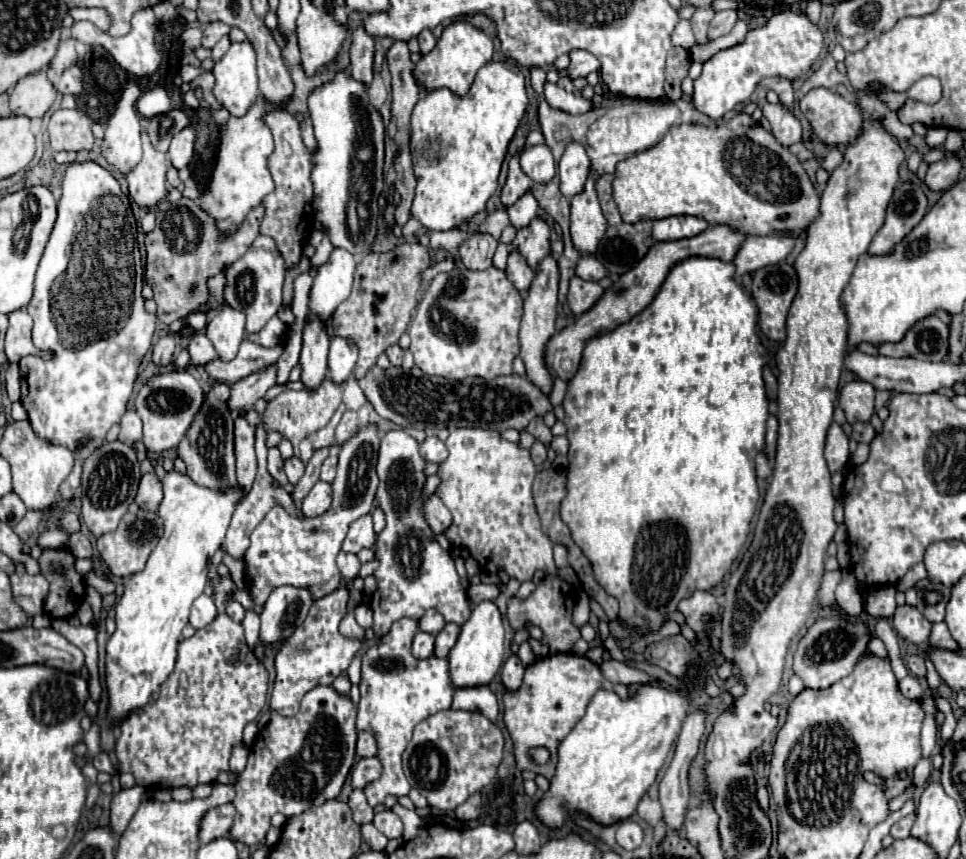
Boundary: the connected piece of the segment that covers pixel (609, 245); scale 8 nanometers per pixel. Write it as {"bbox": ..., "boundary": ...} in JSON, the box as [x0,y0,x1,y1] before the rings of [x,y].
{"bbox":[594,173,652,275],"boundary":[[[604,173],[596,179],[596,191],[598,191],[598,199],[600,199],[600,205],[602,205],[602,211],[608,219],[608,229],[606,229],[606,235],[598,247],[598,251],[594,253],[594,257],[604,263],[604,267],[612,273],[612,275],[622,275],[626,271],[630,271],[634,265],[638,265],[638,261],[646,255],[646,251],[652,247],[652,221],[640,221],[640,223],[624,223],[620,213],[618,213],[618,207],[612,199],[612,181],[614,181],[614,175],[612,173]]]}

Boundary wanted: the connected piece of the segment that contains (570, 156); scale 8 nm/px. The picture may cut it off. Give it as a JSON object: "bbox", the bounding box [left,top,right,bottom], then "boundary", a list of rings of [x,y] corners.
{"bbox":[558,143,590,199],"boundary":[[[570,143],[562,161],[558,163],[560,175],[560,191],[564,197],[572,199],[582,193],[582,187],[590,175],[590,161],[580,143]]]}

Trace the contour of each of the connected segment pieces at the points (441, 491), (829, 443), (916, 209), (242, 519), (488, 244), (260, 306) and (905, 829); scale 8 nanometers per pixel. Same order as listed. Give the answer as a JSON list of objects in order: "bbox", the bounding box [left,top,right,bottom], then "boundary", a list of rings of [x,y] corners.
[{"bbox":[438,429,568,581],"boundary":[[[454,429],[446,439],[448,457],[438,465],[438,497],[450,509],[454,521],[444,531],[450,543],[468,547],[482,573],[498,573],[502,567],[510,577],[530,581],[536,571],[568,579],[568,569],[556,569],[552,541],[540,527],[540,517],[532,499],[536,465],[530,451],[518,443],[502,439],[490,429]]]},{"bbox":[824,423,848,473],"boundary":[[[832,423],[830,429],[828,429],[824,459],[826,459],[828,469],[832,473],[840,471],[848,461],[848,437],[844,435],[844,431],[838,423]]]},{"bbox":[868,183,928,255],"boundary":[[[900,183],[888,205],[886,223],[874,235],[868,253],[870,255],[890,255],[894,245],[900,243],[926,215],[928,201],[922,193],[920,183]]]},{"bbox":[224,425,302,559],"boundary":[[[258,425],[258,429],[256,429],[256,455],[258,455],[258,475],[256,475],[256,481],[254,481],[254,485],[252,485],[252,489],[250,489],[250,493],[246,495],[246,499],[242,501],[242,505],[234,511],[234,515],[232,515],[232,521],[230,521],[230,527],[228,527],[228,533],[226,533],[226,541],[224,541],[224,549],[226,549],[226,553],[230,555],[230,557],[234,557],[234,559],[242,559],[244,557],[244,553],[246,553],[246,547],[250,545],[250,533],[254,531],[254,527],[264,519],[264,515],[276,505],[276,503],[282,503],[292,515],[296,515],[296,517],[302,517],[302,511],[300,511],[300,507],[296,505],[296,503],[292,503],[292,497],[282,489],[282,487],[278,487],[276,483],[274,483],[274,479],[270,477],[270,473],[266,471],[266,455],[268,455],[268,449],[266,449],[266,431],[264,431],[264,427],[262,425]]]},{"bbox":[458,233,498,271],"boundary":[[[474,233],[458,247],[460,261],[464,263],[466,269],[474,269],[474,271],[486,269],[492,265],[492,255],[496,251],[496,245],[498,241],[492,235]]]},{"bbox":[226,235,284,333],"boundary":[[[258,235],[252,249],[246,251],[242,259],[226,269],[226,305],[238,309],[246,315],[246,333],[258,333],[270,317],[282,307],[282,285],[284,285],[284,259],[274,245],[274,239]]]},{"bbox":[890,813,916,839],"boundary":[[[912,813],[912,815],[906,815],[906,817],[900,819],[896,825],[892,825],[890,835],[892,835],[894,839],[906,839],[906,837],[910,837],[910,829],[912,829],[914,821],[916,821],[916,815],[914,815],[914,813]]]}]

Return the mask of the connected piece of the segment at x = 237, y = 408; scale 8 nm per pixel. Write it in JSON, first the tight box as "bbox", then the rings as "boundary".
{"bbox":[230,365,276,415],"boundary":[[[276,365],[264,367],[258,373],[252,373],[246,379],[232,383],[230,385],[230,411],[234,411],[234,415],[246,415],[272,385],[276,385]]]}

